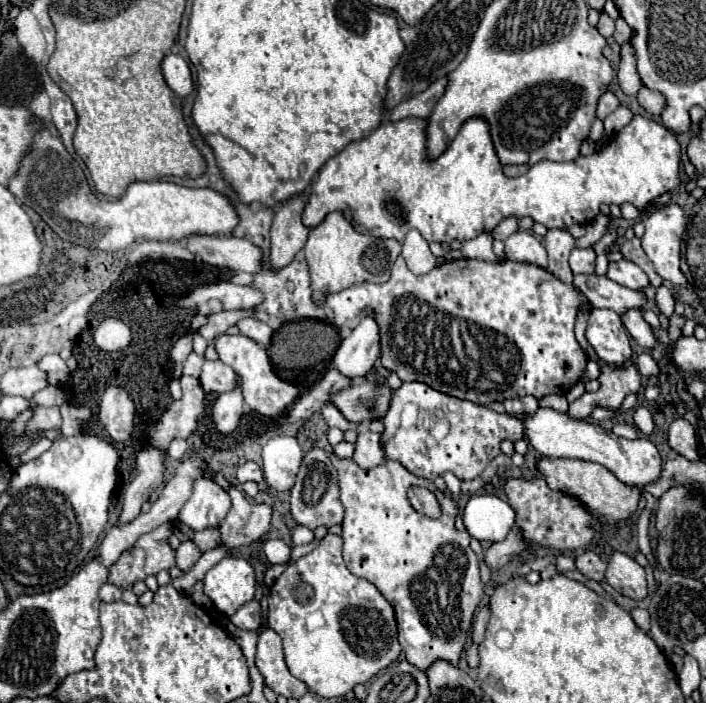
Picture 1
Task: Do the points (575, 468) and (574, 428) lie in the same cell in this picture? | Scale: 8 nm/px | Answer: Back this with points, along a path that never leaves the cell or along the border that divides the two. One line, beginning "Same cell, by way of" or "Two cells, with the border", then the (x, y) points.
Two cells, with the border (542, 456), (552, 459), (592, 460), (593, 462), (604, 464), (604, 467), (607, 467), (614, 473), (622, 483), (628, 484), (630, 487), (639, 488)

